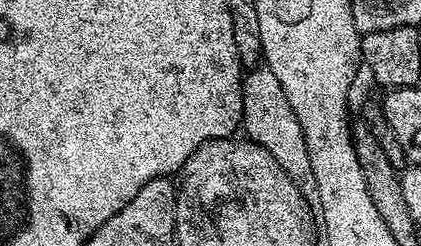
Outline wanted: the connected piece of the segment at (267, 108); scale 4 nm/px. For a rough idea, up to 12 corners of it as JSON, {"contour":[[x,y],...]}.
{"contour":[[258,64],[241,80],[244,137],[279,160],[311,212],[319,188],[283,84]]}

